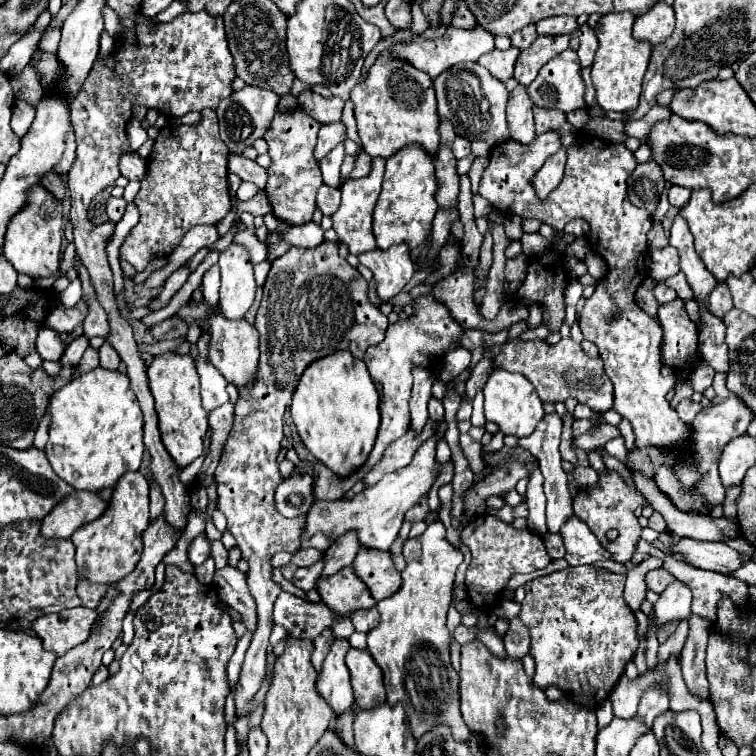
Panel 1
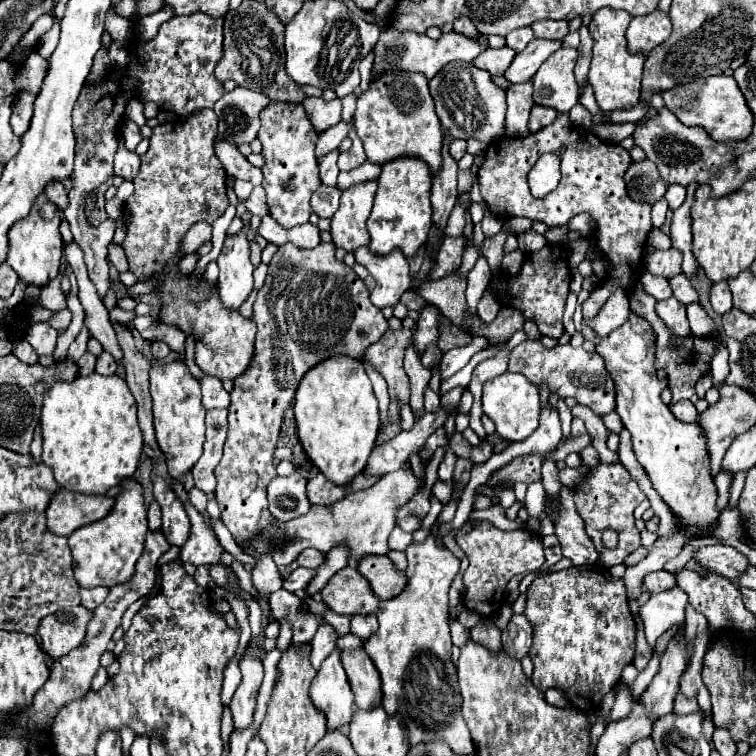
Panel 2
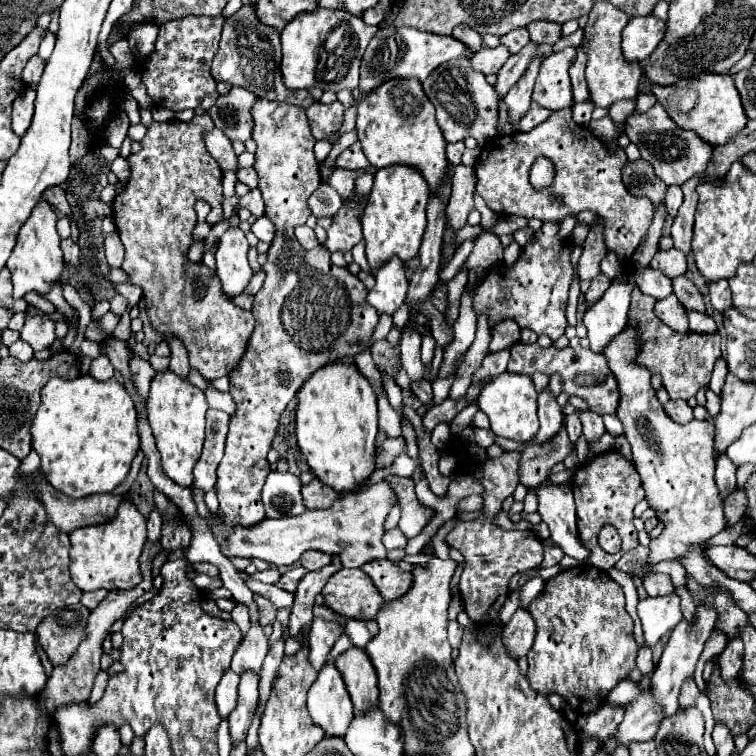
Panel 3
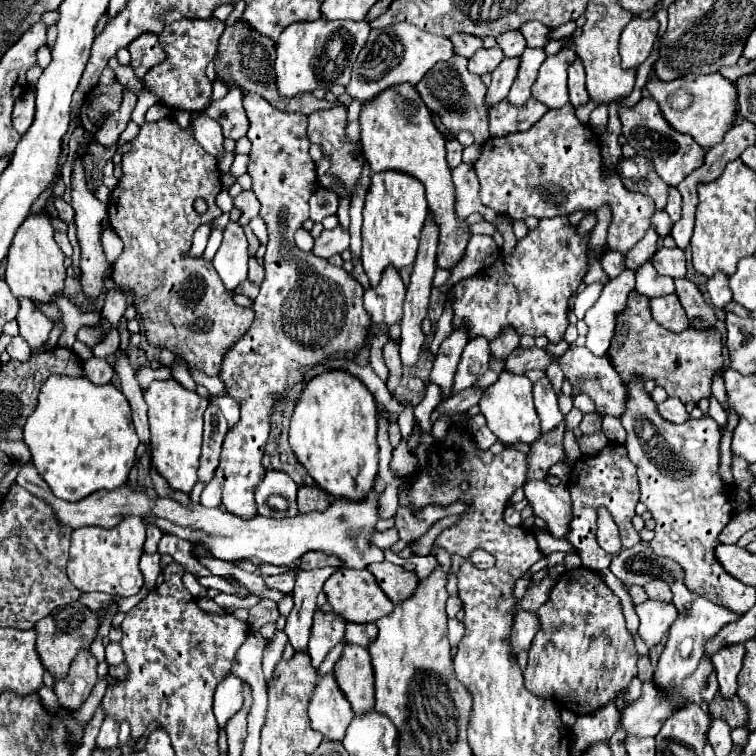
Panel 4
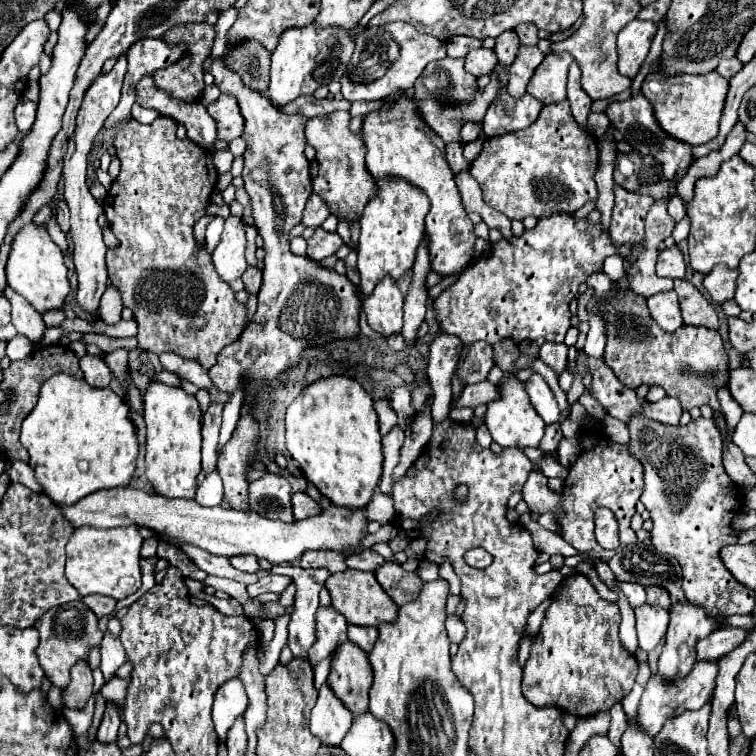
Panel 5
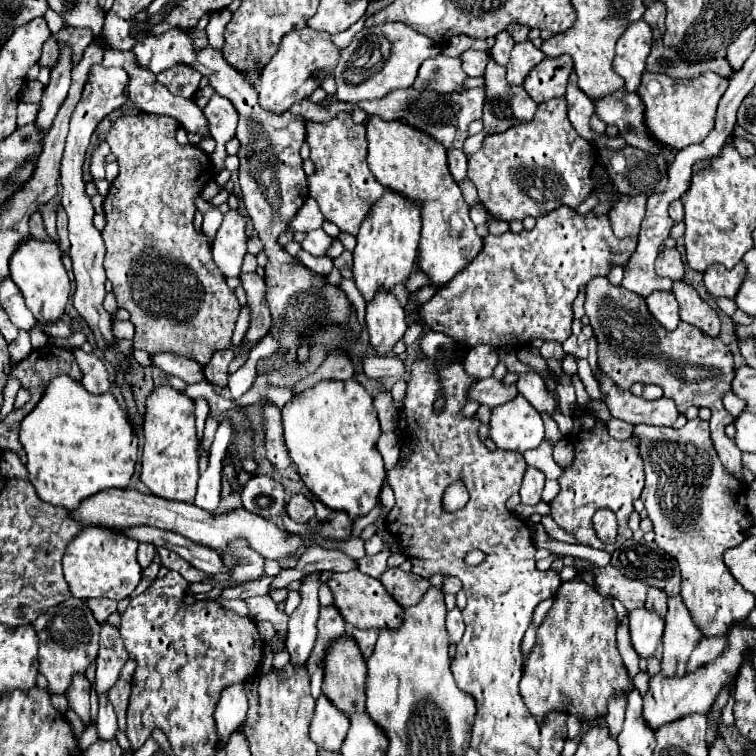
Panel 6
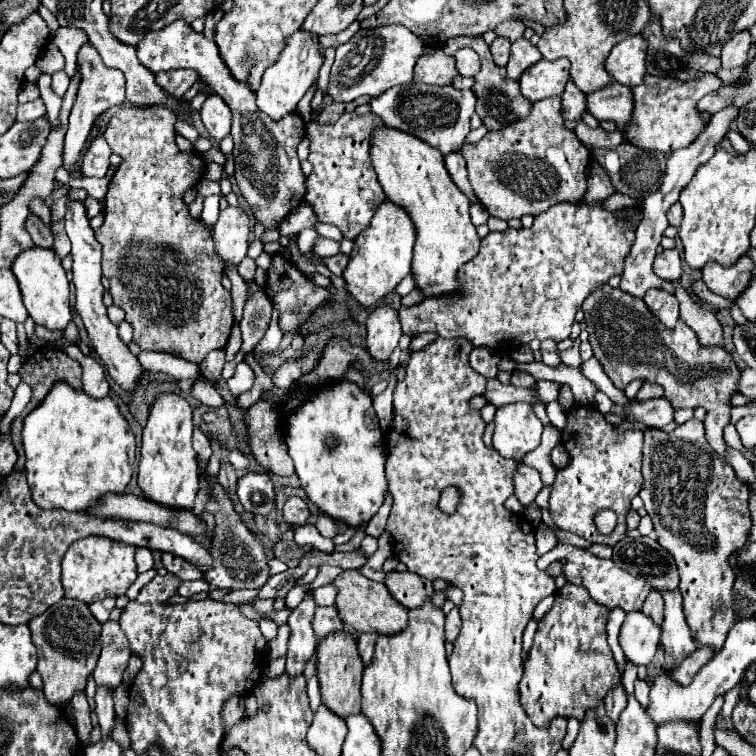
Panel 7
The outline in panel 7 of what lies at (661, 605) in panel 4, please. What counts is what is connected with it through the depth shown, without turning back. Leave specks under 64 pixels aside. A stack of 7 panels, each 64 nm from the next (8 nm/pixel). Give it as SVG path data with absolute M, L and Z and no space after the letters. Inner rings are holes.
M640 610L626 614L626 620L620 630L620 646L628 660L638 666L648 666L658 650L658 644L660 626L650 616Z

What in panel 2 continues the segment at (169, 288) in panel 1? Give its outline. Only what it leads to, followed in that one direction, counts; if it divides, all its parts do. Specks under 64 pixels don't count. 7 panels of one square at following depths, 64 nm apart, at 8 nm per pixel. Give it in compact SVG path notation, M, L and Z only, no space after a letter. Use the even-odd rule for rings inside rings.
M190 254L190 256L182 258L180 264L178 264L178 274L182 274L182 278L190 276L192 270L194 270L194 266L196 266L196 262L198 262L198 254Z

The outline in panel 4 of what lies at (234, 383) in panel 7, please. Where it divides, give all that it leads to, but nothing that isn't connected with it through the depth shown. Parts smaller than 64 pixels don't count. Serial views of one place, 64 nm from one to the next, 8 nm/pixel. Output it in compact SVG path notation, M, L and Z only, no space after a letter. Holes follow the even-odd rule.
M212 396L209 397L209 403L215 404L222 410L222 414L226 416L230 428L236 424L238 420L238 414L240 414L240 406L236 404L236 400L232 400L230 396ZM216 478L204 488L200 500L202 500L202 506L206 506L206 508L218 508L220 506L220 482Z

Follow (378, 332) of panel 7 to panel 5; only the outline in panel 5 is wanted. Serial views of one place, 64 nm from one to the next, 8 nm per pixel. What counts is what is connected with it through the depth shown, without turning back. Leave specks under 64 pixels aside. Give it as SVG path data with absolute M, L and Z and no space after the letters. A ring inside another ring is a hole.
M384 276L370 296L364 296L364 312L368 324L388 336L402 328L402 292L392 276Z

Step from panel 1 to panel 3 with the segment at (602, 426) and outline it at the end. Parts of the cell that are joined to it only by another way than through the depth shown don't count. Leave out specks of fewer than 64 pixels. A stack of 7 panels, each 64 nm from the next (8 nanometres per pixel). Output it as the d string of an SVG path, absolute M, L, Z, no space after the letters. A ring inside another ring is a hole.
M560 430L560 436L556 436L552 444L544 444L544 448L526 448L524 452L520 452L518 462L520 482L526 488L540 486L546 480L548 468L562 462L574 450L576 444L568 440L568 434L564 430Z

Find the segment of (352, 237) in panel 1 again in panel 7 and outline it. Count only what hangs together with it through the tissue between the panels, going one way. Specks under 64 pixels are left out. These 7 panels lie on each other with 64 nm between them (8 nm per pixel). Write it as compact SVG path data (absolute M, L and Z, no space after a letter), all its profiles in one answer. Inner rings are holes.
M308 228L308 230L302 230L298 234L298 246L302 252L314 252L314 242L320 238L320 234L314 230L314 228Z

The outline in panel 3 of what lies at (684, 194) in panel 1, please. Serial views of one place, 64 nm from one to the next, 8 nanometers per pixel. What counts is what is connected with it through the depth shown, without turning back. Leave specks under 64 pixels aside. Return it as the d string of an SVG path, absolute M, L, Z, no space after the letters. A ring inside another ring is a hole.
M668 186L668 192L666 192L666 212L670 216L676 216L676 210L680 208L682 204L682 190L680 186Z

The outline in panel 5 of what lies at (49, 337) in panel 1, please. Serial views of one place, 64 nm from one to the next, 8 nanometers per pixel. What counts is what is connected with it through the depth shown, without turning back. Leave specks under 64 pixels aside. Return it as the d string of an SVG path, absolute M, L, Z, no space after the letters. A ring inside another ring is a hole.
M8 286L4 290L4 296L8 296L8 300L12 300L12 324L16 326L18 334L26 336L30 342L40 342L46 332L42 314L36 308L32 308L20 294L12 292L12 288L8 288Z

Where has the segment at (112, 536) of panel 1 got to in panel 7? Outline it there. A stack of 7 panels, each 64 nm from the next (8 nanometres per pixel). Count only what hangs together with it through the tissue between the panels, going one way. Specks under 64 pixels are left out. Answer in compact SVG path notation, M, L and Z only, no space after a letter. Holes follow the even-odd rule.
M88 536L70 544L62 560L62 584L66 598L76 598L80 602L94 602L100 598L118 598L134 584L138 572L134 562L132 544L116 542L106 536Z

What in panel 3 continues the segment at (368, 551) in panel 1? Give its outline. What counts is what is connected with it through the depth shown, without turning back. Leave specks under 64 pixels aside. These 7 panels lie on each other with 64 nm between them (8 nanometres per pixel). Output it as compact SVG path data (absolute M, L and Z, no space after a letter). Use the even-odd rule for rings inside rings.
M372 560L362 566L362 570L372 578L374 586L378 588L380 596L388 600L396 600L408 592L412 584L412 574L404 574L396 564L390 560Z

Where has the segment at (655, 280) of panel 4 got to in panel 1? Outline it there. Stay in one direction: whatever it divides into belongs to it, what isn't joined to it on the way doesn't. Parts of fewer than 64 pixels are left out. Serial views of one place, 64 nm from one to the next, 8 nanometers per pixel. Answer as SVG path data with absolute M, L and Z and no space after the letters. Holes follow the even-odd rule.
M658 282L658 286L654 288L654 292L656 292L656 298L658 298L660 304L668 304L668 302L672 302L672 300L678 298L676 292L672 288L668 288L664 282Z

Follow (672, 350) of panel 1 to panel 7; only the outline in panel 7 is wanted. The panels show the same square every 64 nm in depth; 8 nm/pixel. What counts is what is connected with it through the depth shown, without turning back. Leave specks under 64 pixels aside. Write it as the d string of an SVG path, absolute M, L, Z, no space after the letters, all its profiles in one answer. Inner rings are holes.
M648 290L644 296L644 302L648 306L648 310L666 326L666 328L674 328L678 322L678 300L674 294L664 292L664 290Z

